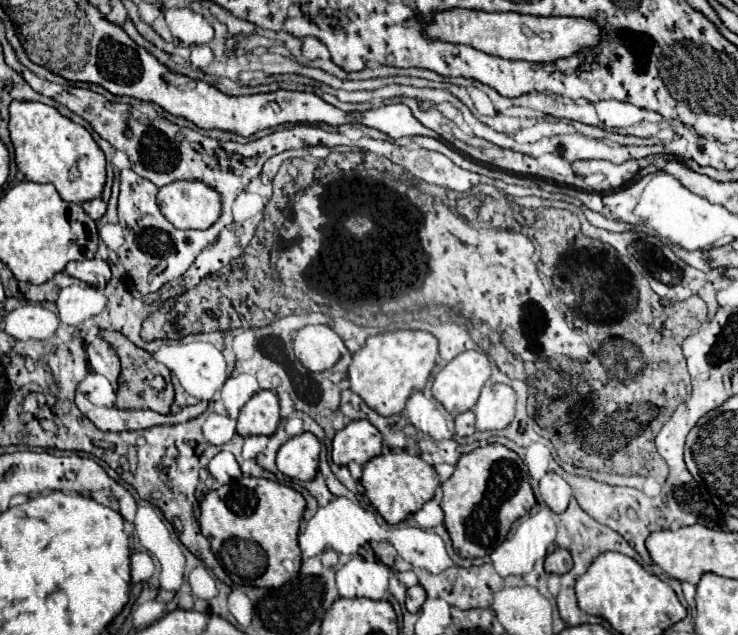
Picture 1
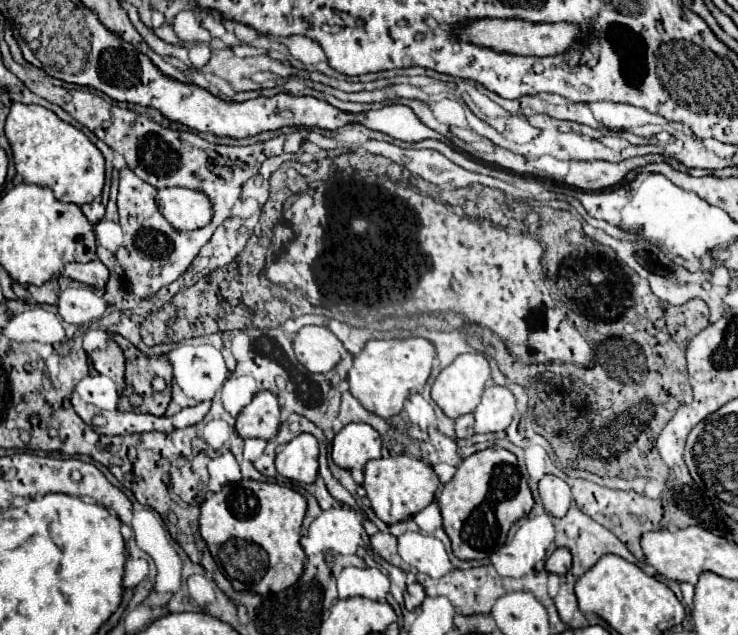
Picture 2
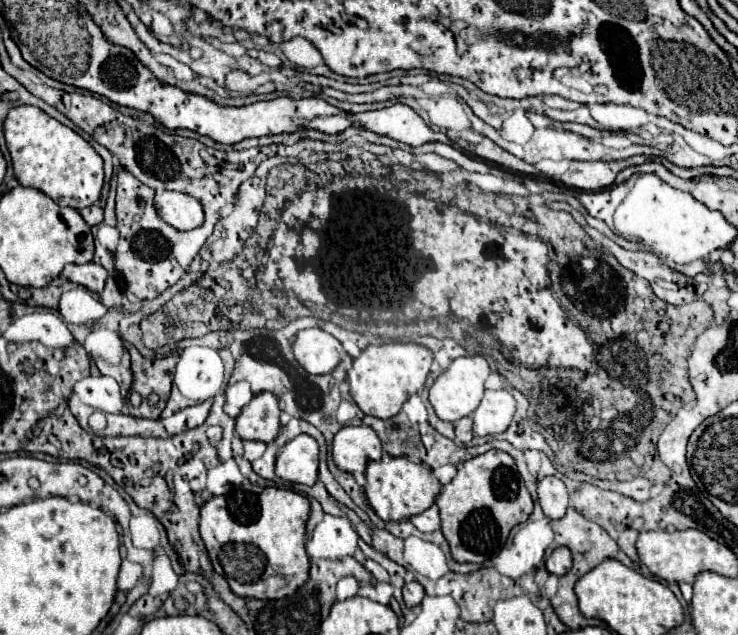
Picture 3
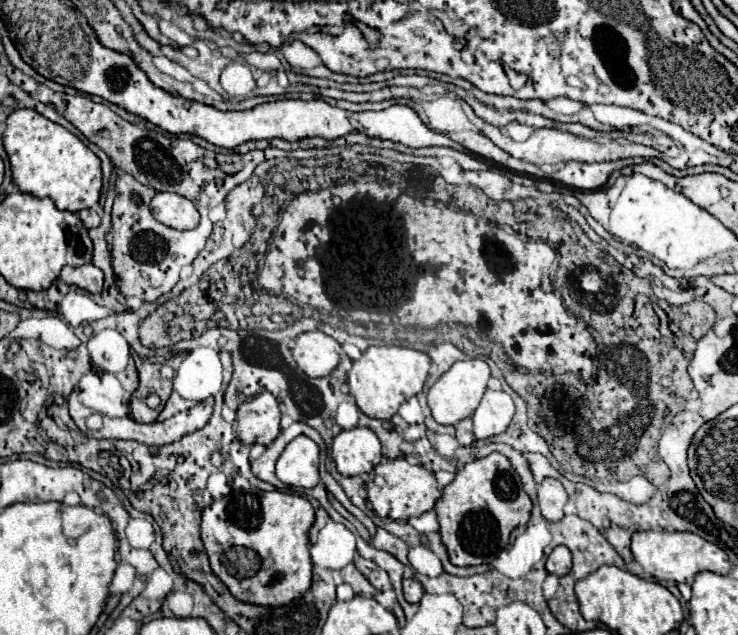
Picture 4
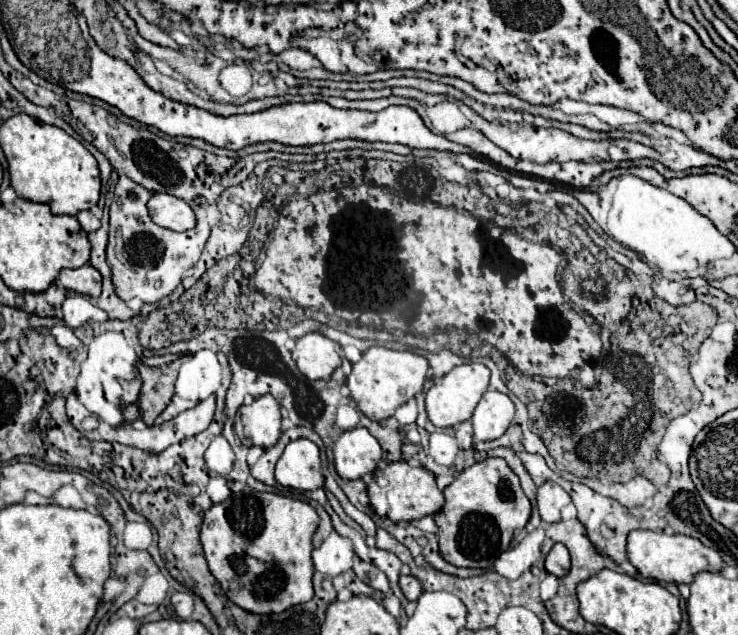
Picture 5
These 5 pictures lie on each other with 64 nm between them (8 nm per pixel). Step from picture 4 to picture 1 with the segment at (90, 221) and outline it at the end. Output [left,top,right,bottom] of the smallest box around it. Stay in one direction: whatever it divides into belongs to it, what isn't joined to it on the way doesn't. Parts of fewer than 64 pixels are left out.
[82,198,106,220]

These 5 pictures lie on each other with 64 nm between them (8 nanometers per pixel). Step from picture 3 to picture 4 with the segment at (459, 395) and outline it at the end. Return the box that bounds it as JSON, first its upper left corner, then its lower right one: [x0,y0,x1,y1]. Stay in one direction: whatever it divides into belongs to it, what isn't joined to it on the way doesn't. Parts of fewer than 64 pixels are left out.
[428,358,490,424]

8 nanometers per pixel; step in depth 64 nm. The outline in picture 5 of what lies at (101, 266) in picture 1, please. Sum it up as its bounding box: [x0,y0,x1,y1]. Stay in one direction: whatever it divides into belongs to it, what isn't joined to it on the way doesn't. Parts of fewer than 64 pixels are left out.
[58,264,102,296]

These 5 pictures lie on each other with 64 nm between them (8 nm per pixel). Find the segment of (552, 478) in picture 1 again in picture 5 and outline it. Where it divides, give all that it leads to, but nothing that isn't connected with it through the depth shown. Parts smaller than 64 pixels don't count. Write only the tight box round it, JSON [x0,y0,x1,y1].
[538,482,570,522]

